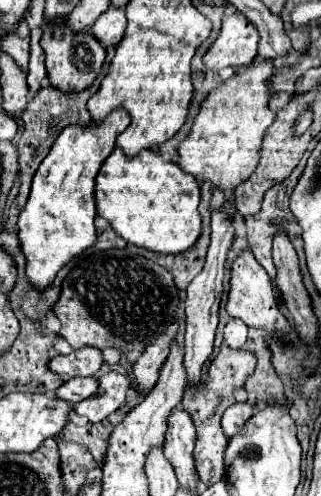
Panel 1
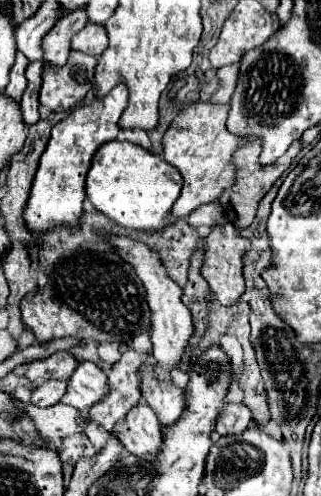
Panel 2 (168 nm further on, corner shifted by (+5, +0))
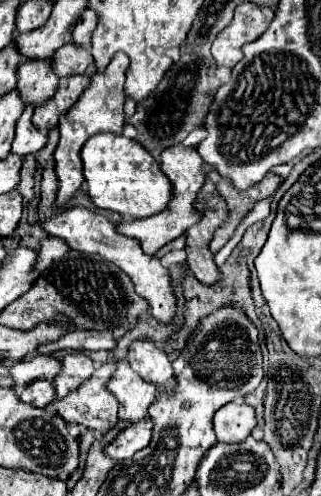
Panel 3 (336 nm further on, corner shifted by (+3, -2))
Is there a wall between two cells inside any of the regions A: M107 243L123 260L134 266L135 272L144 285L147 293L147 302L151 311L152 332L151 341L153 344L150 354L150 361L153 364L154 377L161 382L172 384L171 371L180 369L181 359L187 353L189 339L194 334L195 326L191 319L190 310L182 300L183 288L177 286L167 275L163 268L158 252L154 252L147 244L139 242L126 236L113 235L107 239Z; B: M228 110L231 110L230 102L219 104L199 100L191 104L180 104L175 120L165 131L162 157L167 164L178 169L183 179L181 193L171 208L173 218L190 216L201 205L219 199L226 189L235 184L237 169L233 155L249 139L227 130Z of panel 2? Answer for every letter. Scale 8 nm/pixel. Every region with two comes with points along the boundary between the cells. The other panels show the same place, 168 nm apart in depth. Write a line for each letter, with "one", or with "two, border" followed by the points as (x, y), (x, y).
A: one
B: one

